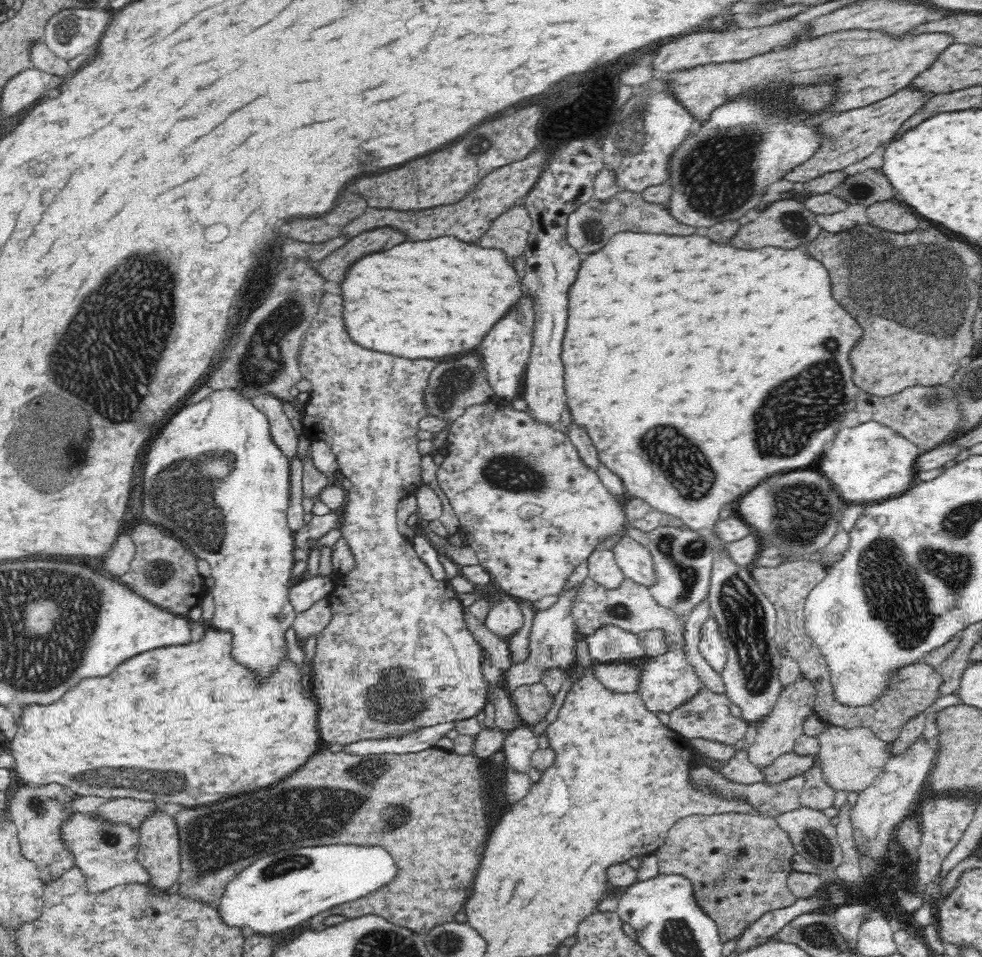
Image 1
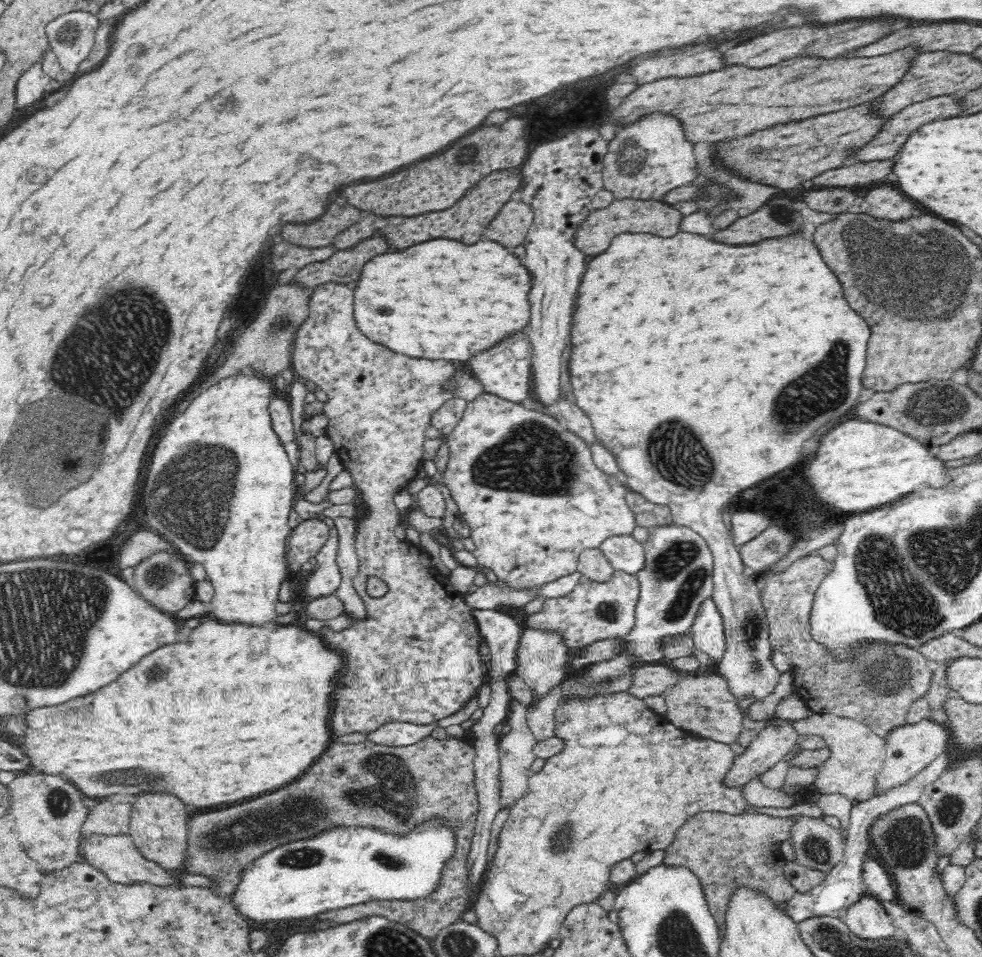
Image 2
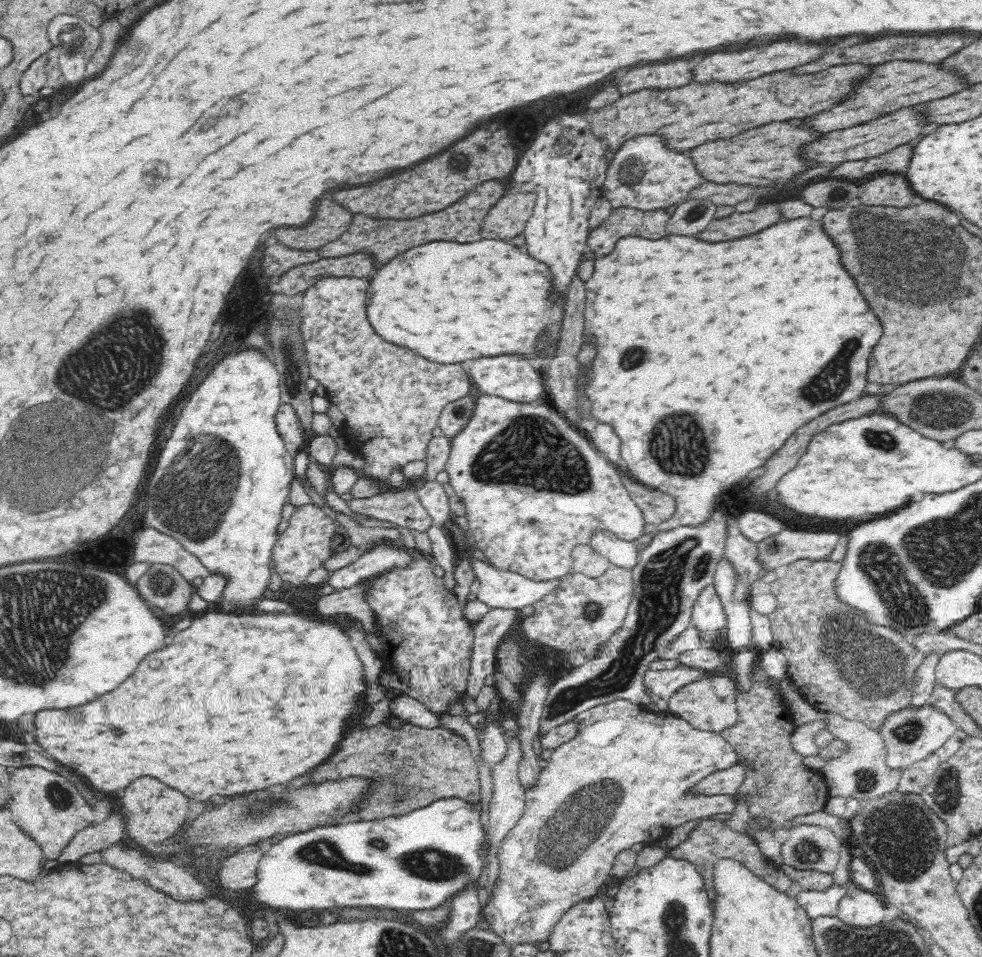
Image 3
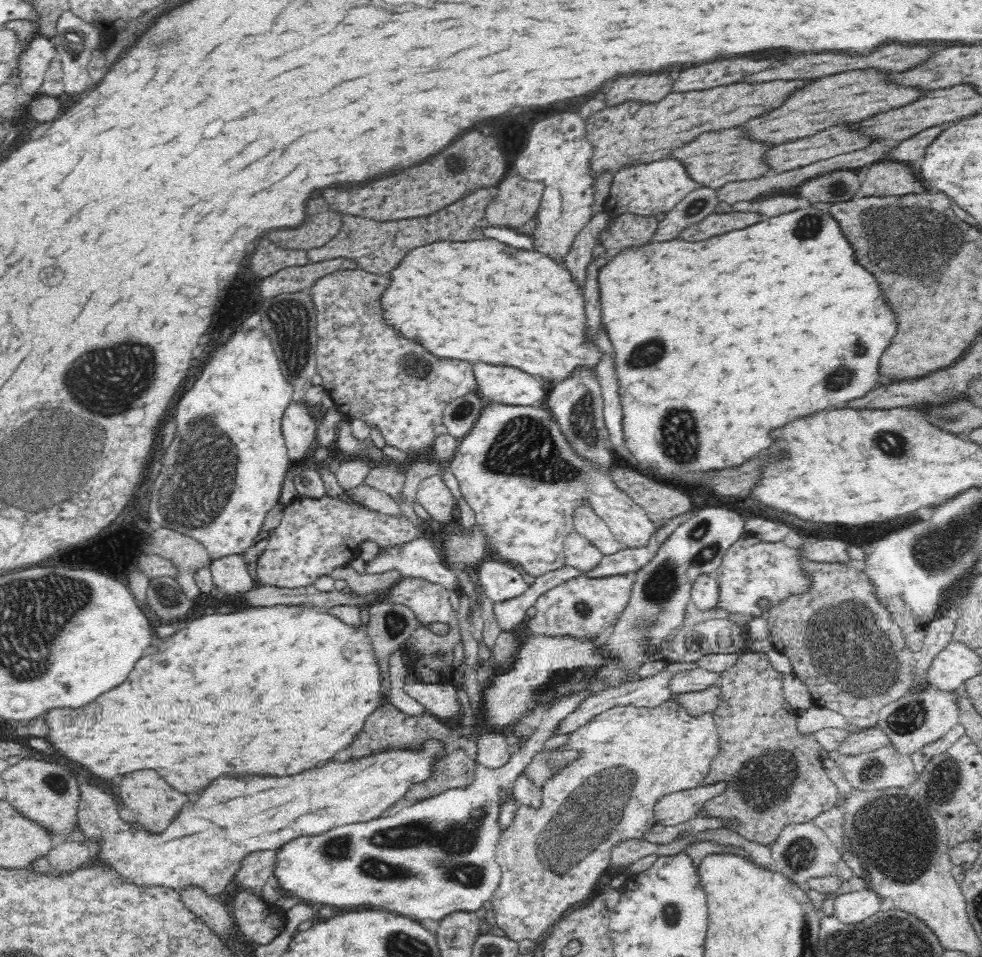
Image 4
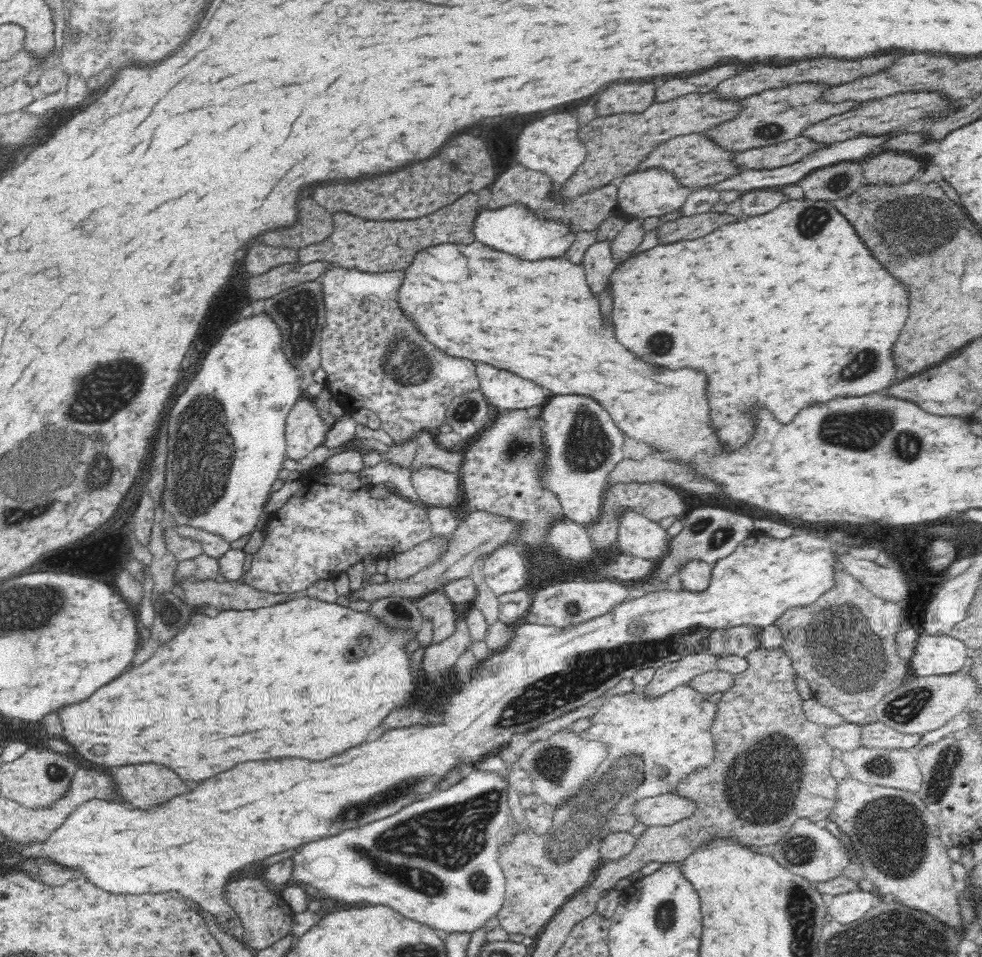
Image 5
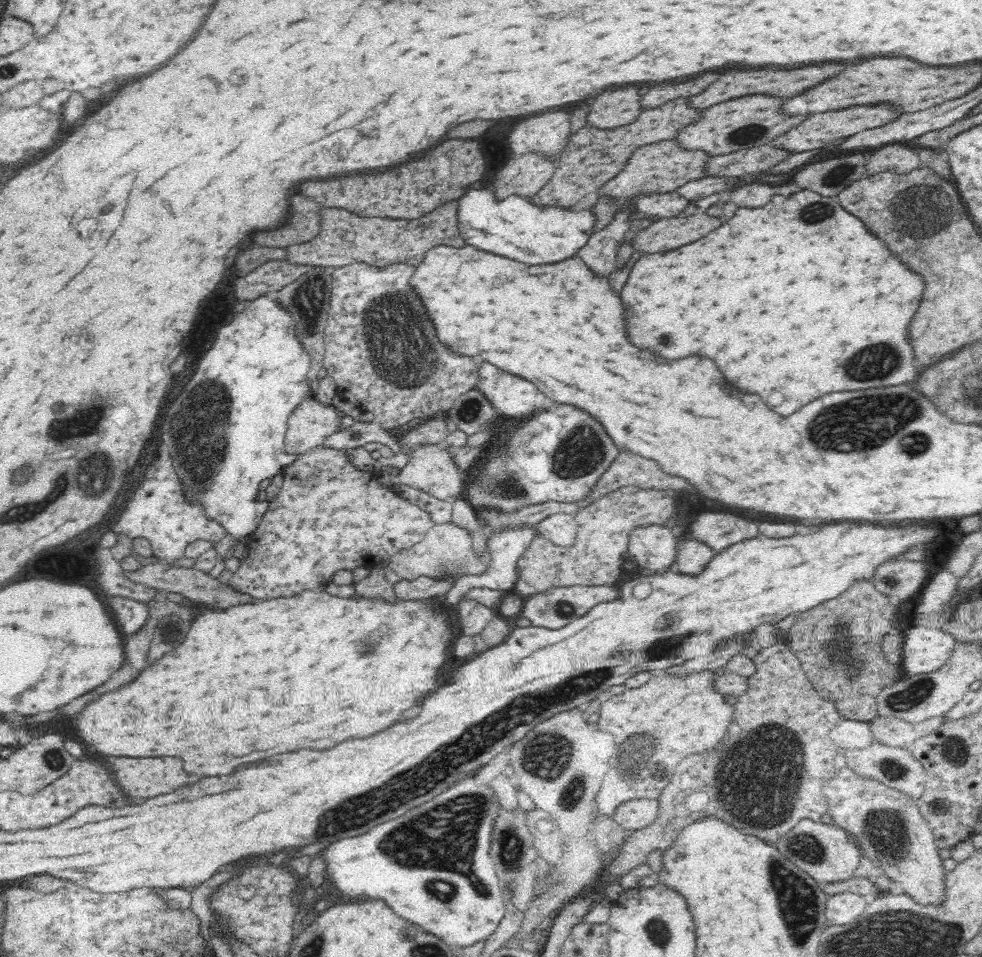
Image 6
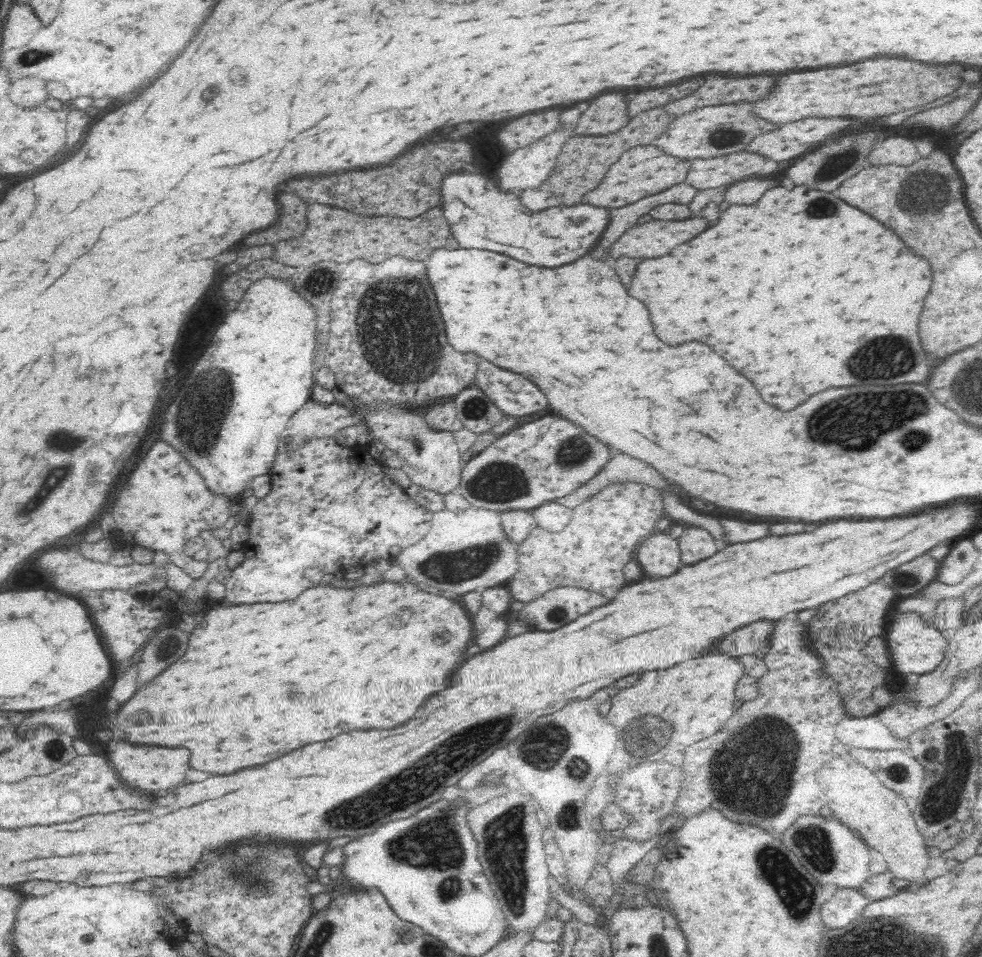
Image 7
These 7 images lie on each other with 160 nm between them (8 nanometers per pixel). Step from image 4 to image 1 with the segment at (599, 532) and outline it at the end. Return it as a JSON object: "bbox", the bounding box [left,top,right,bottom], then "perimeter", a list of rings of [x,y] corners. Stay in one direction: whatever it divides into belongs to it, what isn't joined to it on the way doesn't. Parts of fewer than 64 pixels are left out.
{"bbox":[611,533,655,585],"perimeter":[[[626,533],[611,546],[616,566],[622,574],[641,585],[651,585],[655,581],[651,552]]]}

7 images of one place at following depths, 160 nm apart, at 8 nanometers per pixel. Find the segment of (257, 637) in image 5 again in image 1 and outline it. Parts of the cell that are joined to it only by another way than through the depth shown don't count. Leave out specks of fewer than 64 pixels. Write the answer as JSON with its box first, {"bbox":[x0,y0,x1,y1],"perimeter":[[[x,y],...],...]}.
{"bbox":[10,629,321,806],"perimeter":[[[208,629],[200,642],[194,644],[180,644],[180,646],[166,646],[156,648],[148,654],[140,654],[124,666],[118,666],[112,676],[108,678],[90,678],[86,682],[80,682],[76,690],[70,690],[62,696],[60,702],[53,702],[50,706],[30,705],[24,706],[20,724],[16,726],[16,732],[10,734],[10,749],[15,759],[16,774],[23,783],[29,785],[43,785],[51,782],[60,782],[74,790],[76,796],[104,797],[107,799],[134,798],[142,801],[156,802],[154,798],[164,798],[166,802],[180,802],[180,806],[208,806],[218,800],[240,796],[244,792],[252,792],[256,788],[272,786],[288,774],[294,774],[300,766],[305,766],[310,758],[321,750],[320,732],[318,732],[318,702],[314,694],[310,696],[306,686],[302,684],[304,678],[304,666],[294,664],[287,656],[279,660],[280,664],[264,678],[260,678],[256,670],[250,670],[248,666],[236,662],[232,658],[232,631],[222,632],[220,629]]]}

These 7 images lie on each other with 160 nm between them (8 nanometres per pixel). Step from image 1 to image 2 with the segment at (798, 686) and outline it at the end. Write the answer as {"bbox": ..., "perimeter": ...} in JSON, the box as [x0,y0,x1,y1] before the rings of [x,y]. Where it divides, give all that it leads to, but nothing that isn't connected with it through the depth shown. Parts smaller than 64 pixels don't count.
{"bbox":[721,716,798,789],"perimeter":[[[774,716],[771,725],[744,753],[737,756],[721,783],[728,789],[740,789],[754,776],[774,767],[780,758],[792,750],[798,738],[791,721]]]}

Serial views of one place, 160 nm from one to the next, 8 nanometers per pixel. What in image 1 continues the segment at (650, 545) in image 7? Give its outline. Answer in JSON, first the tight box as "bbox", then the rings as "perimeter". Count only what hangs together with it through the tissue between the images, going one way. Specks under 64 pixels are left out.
{"bbox":[436,401,628,604],"perimeter":[[[486,401],[468,406],[447,429],[447,438],[444,446],[445,457],[437,468],[436,482],[438,482],[438,486],[448,498],[453,512],[459,519],[460,530],[464,532],[462,540],[464,544],[472,546],[474,552],[476,552],[478,564],[492,578],[492,586],[497,587],[501,592],[510,595],[516,600],[524,600],[532,604],[544,596],[551,594],[560,595],[566,578],[569,578],[576,570],[576,567],[580,566],[590,556],[591,552],[600,548],[612,536],[626,533],[628,522],[623,499],[618,498],[618,495],[615,495],[607,486],[604,486],[597,471],[584,463],[578,449],[574,446],[567,433],[562,433],[560,430],[552,428],[547,422],[542,422],[536,417],[532,417],[528,410],[514,410],[511,403],[504,404],[504,402],[496,404],[496,402]]]}

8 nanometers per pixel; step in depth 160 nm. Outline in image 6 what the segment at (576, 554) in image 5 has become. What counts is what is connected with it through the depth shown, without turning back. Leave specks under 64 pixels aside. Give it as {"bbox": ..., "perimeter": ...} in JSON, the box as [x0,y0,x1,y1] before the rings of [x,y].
{"bbox":[535,510,577,545],"perimeter":[[[556,510],[550,516],[540,519],[535,527],[538,528],[540,535],[556,544],[571,545],[575,538],[577,521],[575,515]]]}

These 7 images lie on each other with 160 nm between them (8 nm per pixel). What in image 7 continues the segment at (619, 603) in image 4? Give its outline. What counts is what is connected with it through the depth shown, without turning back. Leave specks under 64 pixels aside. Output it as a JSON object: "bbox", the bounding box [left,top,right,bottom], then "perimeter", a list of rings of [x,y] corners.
{"bbox":[511,587,608,632],"perimeter":[[[560,587],[525,603],[511,618],[516,627],[550,632],[606,604],[608,600],[596,592],[578,587]]]}

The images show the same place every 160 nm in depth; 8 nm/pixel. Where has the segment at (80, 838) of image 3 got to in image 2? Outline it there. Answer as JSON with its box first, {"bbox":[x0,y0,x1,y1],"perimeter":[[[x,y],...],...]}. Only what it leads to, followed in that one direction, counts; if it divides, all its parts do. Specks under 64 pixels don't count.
{"bbox":[81,800,132,840],"perimeter":[[[103,800],[93,805],[81,828],[81,840],[88,840],[92,834],[96,836],[116,836],[129,834],[129,818],[132,804],[112,804]]]}

